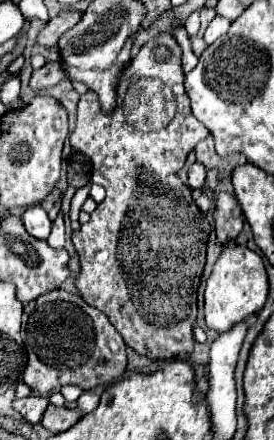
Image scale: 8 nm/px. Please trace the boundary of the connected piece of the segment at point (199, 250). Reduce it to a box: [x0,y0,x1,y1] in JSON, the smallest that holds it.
[69,33,211,359]

